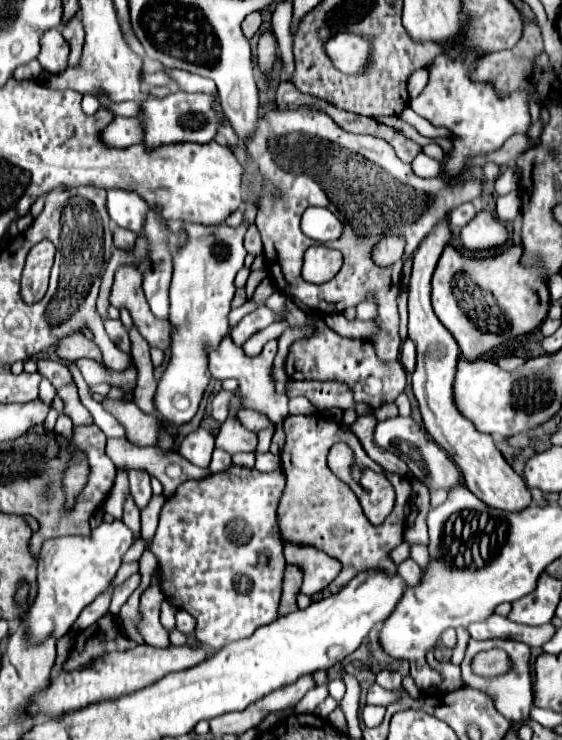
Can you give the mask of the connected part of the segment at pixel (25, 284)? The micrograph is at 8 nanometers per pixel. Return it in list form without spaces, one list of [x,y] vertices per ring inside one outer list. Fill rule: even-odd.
[[[42,240],[28,252],[22,274],[22,300],[34,304],[42,300],[48,289],[50,271],[54,263],[56,247],[50,240]]]

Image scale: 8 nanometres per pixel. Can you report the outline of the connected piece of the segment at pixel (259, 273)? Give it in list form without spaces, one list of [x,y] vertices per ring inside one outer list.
[[[251,270],[250,276],[248,276],[248,282],[246,282],[246,294],[252,294],[252,290],[262,282],[262,278],[265,278],[268,276],[268,271],[263,270]]]

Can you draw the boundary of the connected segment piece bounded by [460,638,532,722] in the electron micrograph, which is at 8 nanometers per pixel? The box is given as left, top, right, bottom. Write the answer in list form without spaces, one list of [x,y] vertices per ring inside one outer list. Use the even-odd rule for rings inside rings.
[[[504,638],[482,640],[482,642],[480,640],[470,640],[466,656],[464,656],[460,668],[462,668],[462,680],[464,680],[464,684],[472,686],[472,688],[486,688],[486,692],[490,692],[490,696],[494,696],[494,704],[496,704],[498,712],[502,712],[502,716],[506,716],[512,722],[528,718],[530,708],[532,708],[532,680],[530,680],[530,648],[526,644],[516,642],[516,640],[504,640]],[[490,648],[504,650],[508,654],[512,666],[504,674],[498,674],[494,678],[482,678],[482,676],[478,676],[478,674],[472,672],[472,658],[480,650],[490,650]]]

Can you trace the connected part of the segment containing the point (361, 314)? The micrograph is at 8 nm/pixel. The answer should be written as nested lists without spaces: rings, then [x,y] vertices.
[[[370,294],[366,300],[362,300],[362,302],[356,306],[356,314],[358,314],[358,320],[374,320],[374,318],[378,316],[376,298]]]

